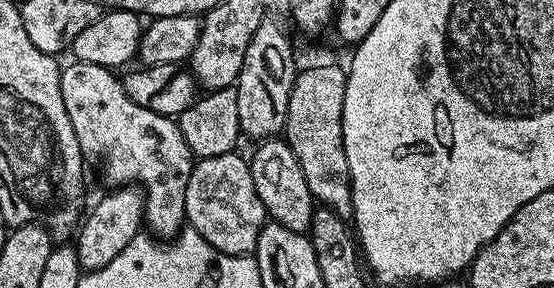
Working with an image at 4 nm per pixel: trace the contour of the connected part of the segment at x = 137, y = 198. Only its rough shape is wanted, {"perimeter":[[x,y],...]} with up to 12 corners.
{"perimeter":[[136,186],[88,208],[75,235],[82,272],[98,271],[142,234]]}

